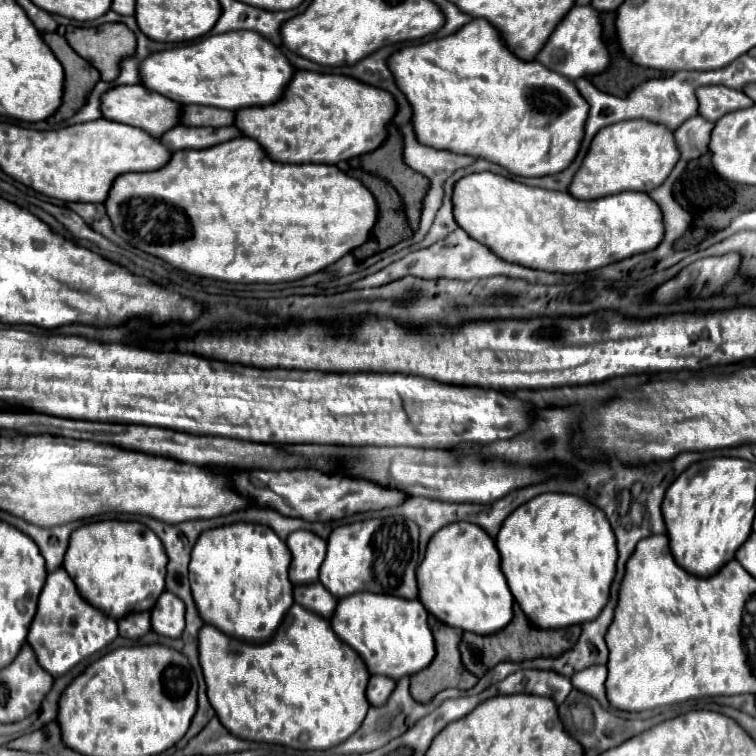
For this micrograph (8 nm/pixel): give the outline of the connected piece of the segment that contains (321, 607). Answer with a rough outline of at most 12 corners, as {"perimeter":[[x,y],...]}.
{"perimeter":[[321,583],[295,587],[295,603],[331,619],[337,599]]}

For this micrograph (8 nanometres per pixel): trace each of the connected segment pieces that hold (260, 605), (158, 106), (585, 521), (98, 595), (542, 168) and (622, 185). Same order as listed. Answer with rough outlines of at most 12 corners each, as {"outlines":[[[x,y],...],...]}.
{"outlines":[[[267,525],[203,531],[201,619],[265,643],[293,605],[291,553]],[[143,85],[101,95],[103,119],[153,137],[179,123],[179,107]],[[543,493],[495,539],[541,629],[593,621],[615,535],[577,495]],[[137,521],[71,533],[63,569],[113,619],[153,609],[167,555]],[[495,27],[387,61],[419,143],[563,171],[589,105]],[[647,119],[595,135],[567,191],[649,193],[677,159],[673,131]]]}

